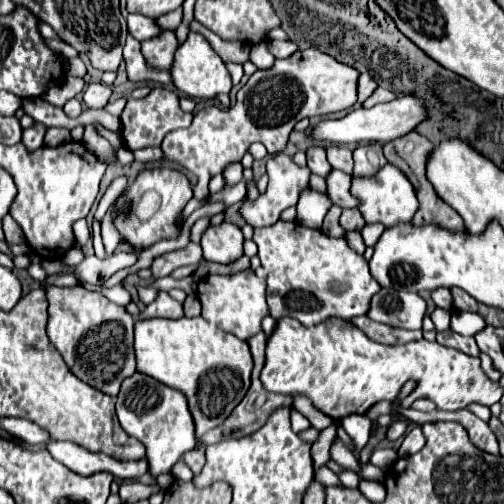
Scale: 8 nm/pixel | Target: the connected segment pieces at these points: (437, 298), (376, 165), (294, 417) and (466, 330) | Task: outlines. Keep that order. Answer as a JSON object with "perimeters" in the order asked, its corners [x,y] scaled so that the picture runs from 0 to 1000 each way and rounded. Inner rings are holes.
{"perimeters":[[[[875,571],[871,579],[859,579],[855,587],[859,587],[859,599],[863,599],[871,611],[879,611],[879,615],[895,615],[895,611],[899,611],[899,587],[895,587],[895,575]]],[[[752,286],[708,290],[700,298],[700,317],[704,317],[700,349],[740,349],[740,345],[748,345],[768,325]]],[[[581,813],[581,821],[577,821],[577,837],[581,837],[581,857],[585,857],[585,861],[617,849],[617,837],[613,837],[601,821],[593,821],[589,813]]],[[[899,619],[895,623],[895,655],[919,667],[942,667],[942,659],[958,655],[966,639],[950,623],[935,619]]]]}

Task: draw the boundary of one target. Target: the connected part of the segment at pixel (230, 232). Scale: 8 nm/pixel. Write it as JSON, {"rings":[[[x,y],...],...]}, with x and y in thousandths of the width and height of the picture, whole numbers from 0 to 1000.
{"rings":[[[466,444],[415,448],[399,472],[403,516],[431,524],[458,524],[482,508],[482,464]]]}

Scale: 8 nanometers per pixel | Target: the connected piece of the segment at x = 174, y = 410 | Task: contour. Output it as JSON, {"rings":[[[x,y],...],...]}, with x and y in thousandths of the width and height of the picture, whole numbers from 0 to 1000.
{"rings":[[[276,738],[240,762],[240,778],[232,786],[232,829],[256,865],[288,881],[296,937],[304,944],[335,937],[359,913],[359,905],[371,893],[383,893],[391,881],[387,837],[375,817],[371,790],[355,774],[323,766]]]}

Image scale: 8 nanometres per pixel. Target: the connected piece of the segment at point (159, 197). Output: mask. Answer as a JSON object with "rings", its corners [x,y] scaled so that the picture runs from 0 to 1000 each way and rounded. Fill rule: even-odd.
{"rings":[[[339,333],[284,337],[268,361],[252,369],[244,389],[232,397],[228,448],[244,476],[256,476],[272,492],[296,492],[315,476],[347,472],[355,464],[351,433],[367,405],[379,397],[379,361],[367,345]]]}

